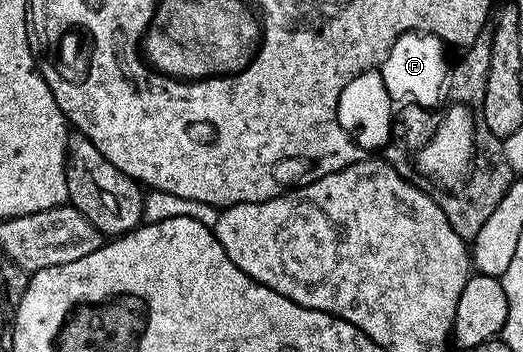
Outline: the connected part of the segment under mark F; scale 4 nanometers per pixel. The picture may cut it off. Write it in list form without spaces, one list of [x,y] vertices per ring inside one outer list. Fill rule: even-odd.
[[[404,33],[395,41],[387,59],[380,66],[386,91],[393,104],[414,102],[420,106],[435,108],[442,87],[448,81],[447,48],[440,37],[432,33]]]

